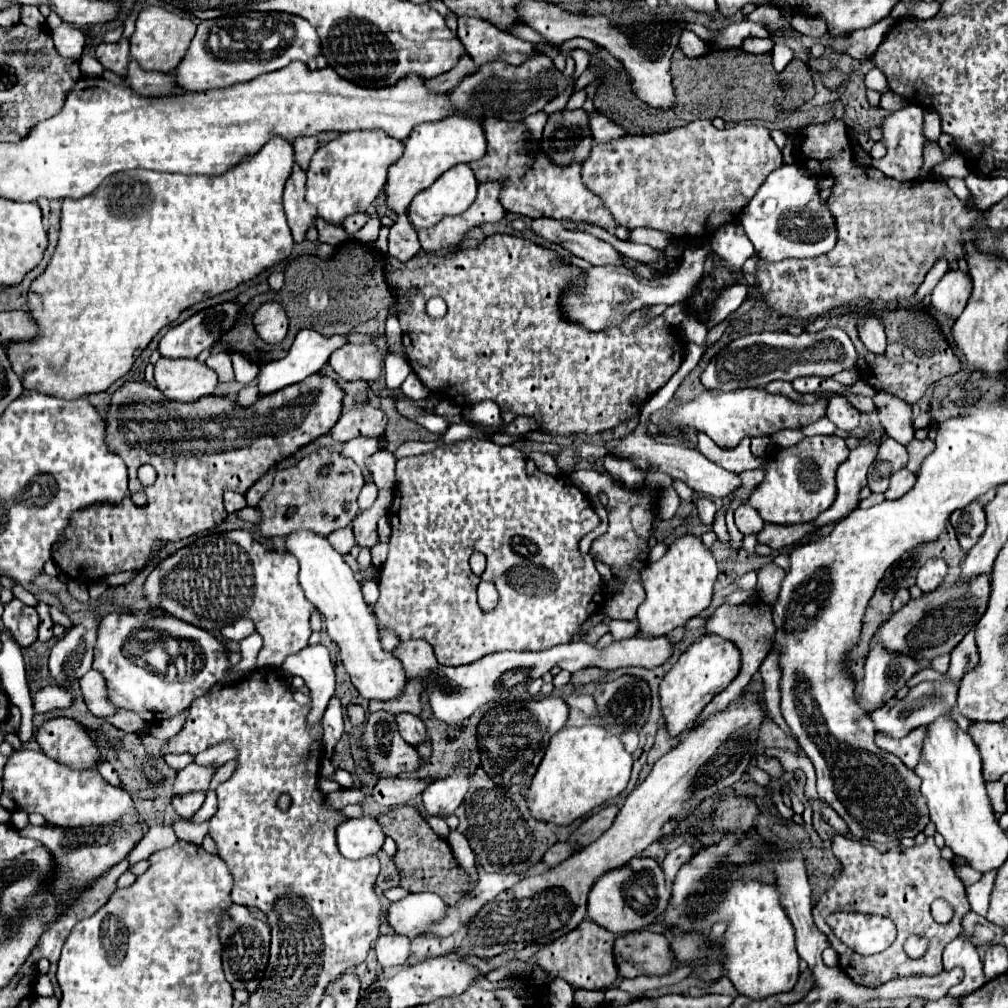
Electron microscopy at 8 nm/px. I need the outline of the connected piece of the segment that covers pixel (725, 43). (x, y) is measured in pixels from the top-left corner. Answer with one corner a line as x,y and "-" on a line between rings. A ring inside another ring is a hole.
740,20
740,22
732,22
728,24
724,30
714,32
714,46
716,48
728,48
728,46
740,46
744,38
748,36
756,36
756,38
768,38
770,32
768,28
754,24
750,20

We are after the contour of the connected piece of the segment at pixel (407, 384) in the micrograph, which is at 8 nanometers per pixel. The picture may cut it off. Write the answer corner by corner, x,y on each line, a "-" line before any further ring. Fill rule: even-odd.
412,372
406,380
404,380
404,384
402,384
402,394
408,398
408,400
414,400
414,402
422,402
424,398
428,398
428,394
430,394
430,390
422,384
422,380

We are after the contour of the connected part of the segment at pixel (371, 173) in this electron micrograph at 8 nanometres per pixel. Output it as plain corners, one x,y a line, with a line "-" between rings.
356,130
340,134
316,150
306,182
308,204
316,206
326,222
340,224
348,214
366,210
384,188
388,166
404,154
404,142
382,130

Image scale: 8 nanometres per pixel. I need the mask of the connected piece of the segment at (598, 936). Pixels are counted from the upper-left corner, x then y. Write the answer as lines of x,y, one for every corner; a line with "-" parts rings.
584,920
574,928
572,932
564,934
560,940
542,946
536,952
536,964
550,972
552,978
562,978
568,980
568,984
586,990
596,990
596,988
608,988
616,978
618,978
618,968
614,964
614,934
600,928
592,920

